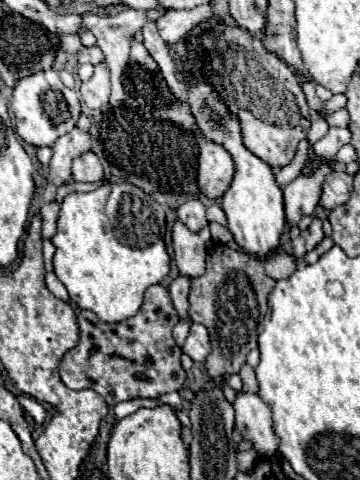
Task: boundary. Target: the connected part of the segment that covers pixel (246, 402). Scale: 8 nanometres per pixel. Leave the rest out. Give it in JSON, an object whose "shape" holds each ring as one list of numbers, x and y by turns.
{"shape":[[240,392,234,402,236,426,242,430,242,436,250,440,256,452,262,458,278,458,278,438,272,430,270,406,252,392]]}

